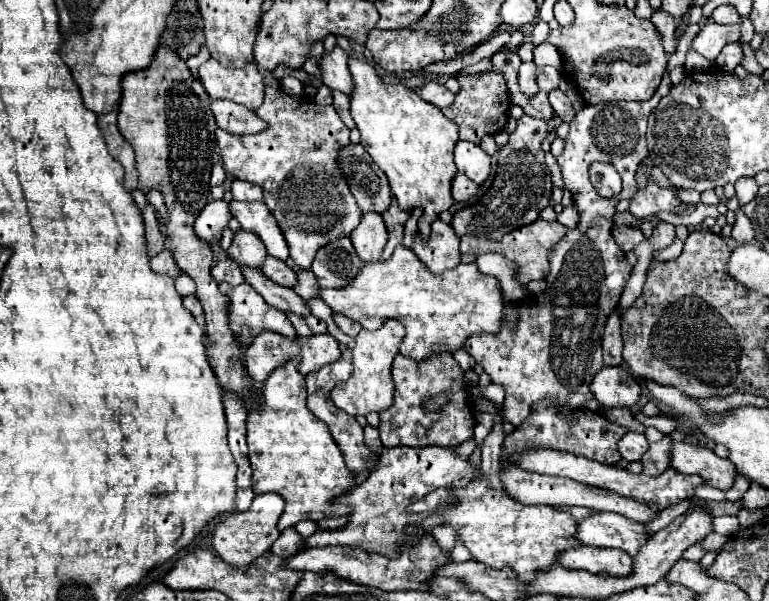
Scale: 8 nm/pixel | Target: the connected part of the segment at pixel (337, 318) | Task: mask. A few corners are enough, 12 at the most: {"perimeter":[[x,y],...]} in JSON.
{"perimeter":[[334,314],[334,322],[344,334],[356,338],[362,330],[342,314]]}

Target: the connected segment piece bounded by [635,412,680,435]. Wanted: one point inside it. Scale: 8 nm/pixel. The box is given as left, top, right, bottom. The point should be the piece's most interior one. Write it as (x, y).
(663, 423)

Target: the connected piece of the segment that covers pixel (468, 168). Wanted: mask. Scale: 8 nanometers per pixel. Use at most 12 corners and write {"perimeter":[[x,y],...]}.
{"perimeter":[[460,140],[454,160],[476,184],[490,172],[490,156],[476,144]]}

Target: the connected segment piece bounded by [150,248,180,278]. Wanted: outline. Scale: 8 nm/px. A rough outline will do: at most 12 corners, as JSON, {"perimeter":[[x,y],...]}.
{"perimeter":[[170,250],[158,252],[150,266],[158,274],[178,276]]}

